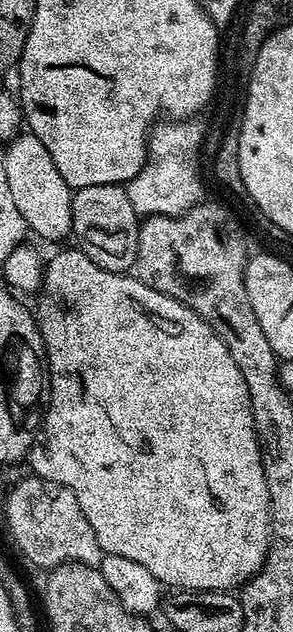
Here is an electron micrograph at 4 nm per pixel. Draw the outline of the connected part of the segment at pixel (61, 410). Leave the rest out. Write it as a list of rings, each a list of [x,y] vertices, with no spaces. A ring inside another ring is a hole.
[[[70,247],[65,249],[64,252],[57,253],[51,261],[49,259],[46,261],[43,269],[42,285],[37,292],[39,305],[34,305],[33,308],[35,323],[39,325],[39,333],[47,351],[47,375],[51,377],[51,399],[45,405],[45,415],[41,425],[41,439],[32,447],[29,453],[29,461],[31,460],[30,471],[36,476],[51,482],[57,482],[61,486],[73,490],[73,494],[85,514],[85,518],[89,518],[89,526],[93,526],[93,534],[97,534],[101,550],[109,555],[121,555],[124,558],[129,558],[130,561],[141,563],[146,570],[149,570],[150,574],[153,574],[155,579],[159,580],[160,585],[167,588],[169,586],[171,590],[185,592],[231,592],[232,590],[242,589],[247,581],[258,574],[267,557],[269,542],[271,541],[271,499],[269,498],[269,486],[265,482],[265,470],[261,462],[257,430],[253,422],[249,386],[245,386],[245,378],[241,378],[241,370],[237,366],[237,362],[233,362],[233,354],[229,354],[229,350],[220,336],[196,312],[189,310],[189,306],[177,302],[177,298],[169,298],[169,294],[161,294],[157,290],[145,286],[145,282],[141,282],[139,277],[134,274],[105,270],[101,266],[97,266],[97,262],[90,260],[84,252],[79,251],[78,247]]]

